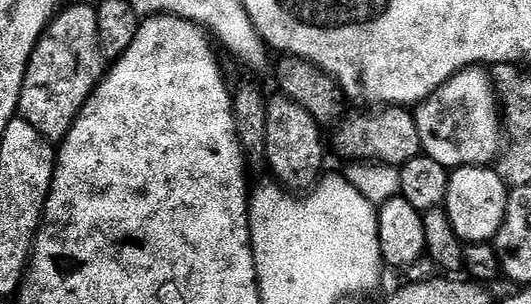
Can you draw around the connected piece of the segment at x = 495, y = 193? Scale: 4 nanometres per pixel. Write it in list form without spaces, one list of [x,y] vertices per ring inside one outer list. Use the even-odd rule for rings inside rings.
[[[462,165],[449,174],[444,212],[452,223],[458,240],[471,246],[493,242],[506,218],[510,194],[497,168]]]

